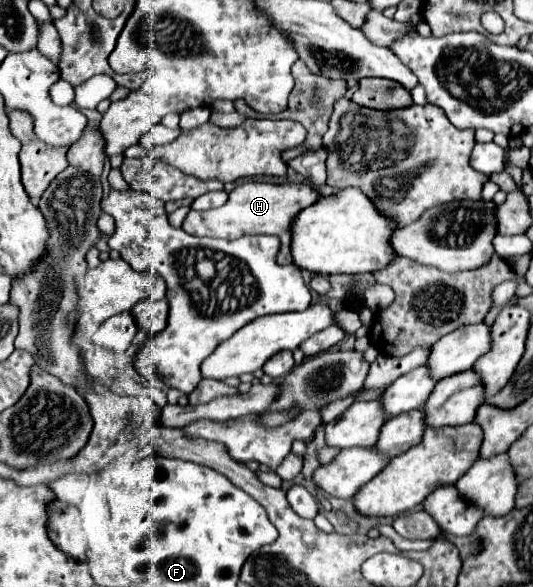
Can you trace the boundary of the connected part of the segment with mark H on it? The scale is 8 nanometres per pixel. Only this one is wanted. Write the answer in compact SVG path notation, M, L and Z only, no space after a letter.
M244 183L238 185L228 201L218 209L208 211L190 211L184 219L182 229L196 237L220 237L220 239L240 239L244 235L276 235L280 239L280 251L276 255L276 261L280 265L292 263L290 249L286 249L286 241L290 241L288 225L292 217L314 203L318 199L318 191L314 191L310 185L296 185L296 183L284 183L284 185L272 185L272 183Z

